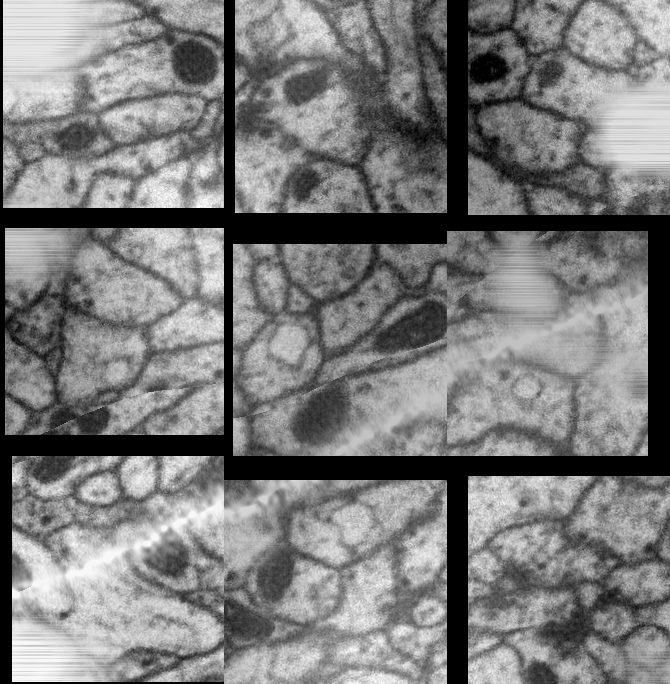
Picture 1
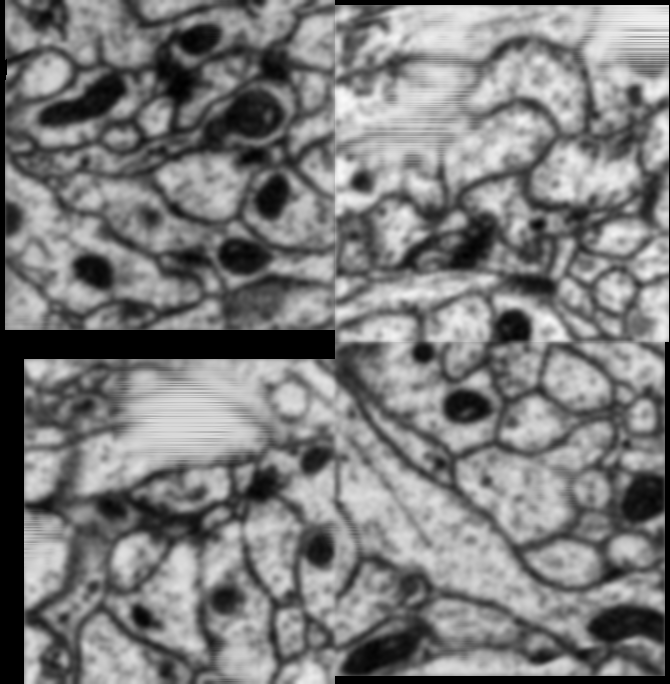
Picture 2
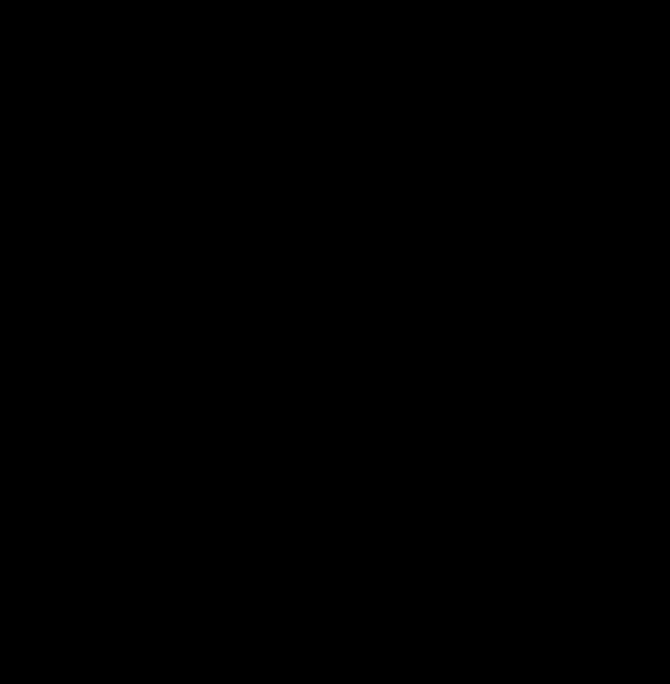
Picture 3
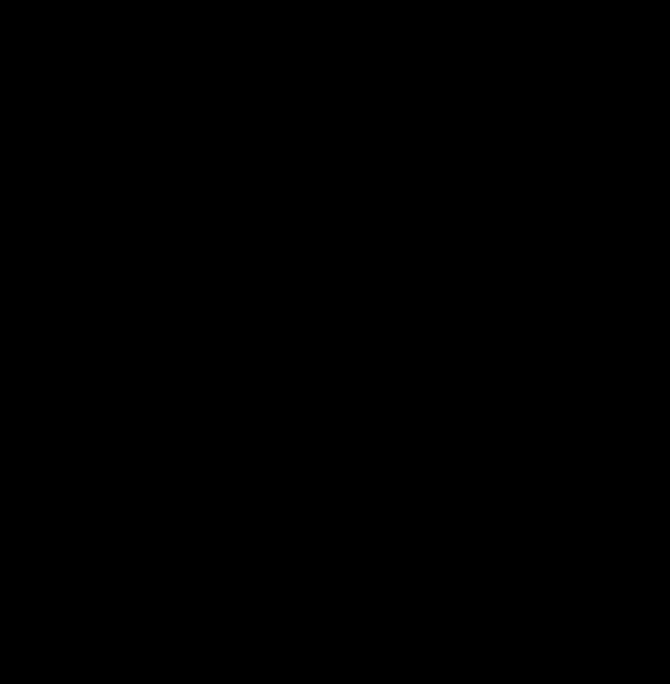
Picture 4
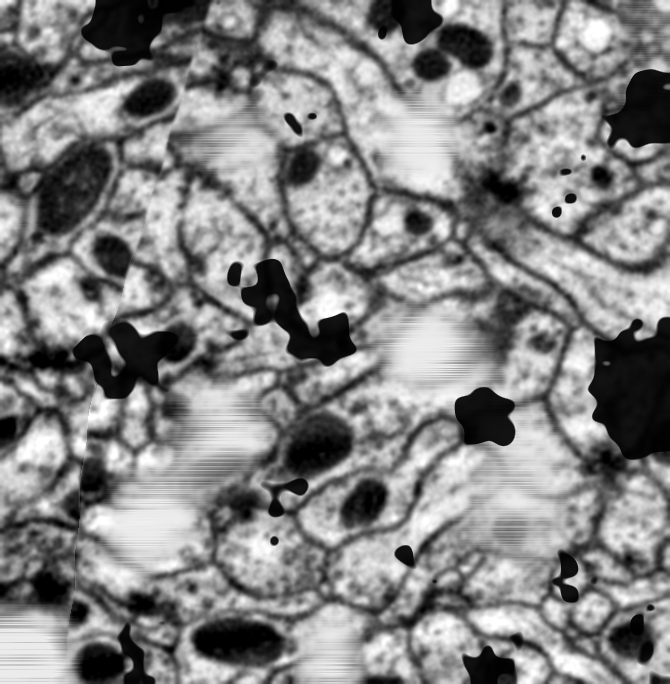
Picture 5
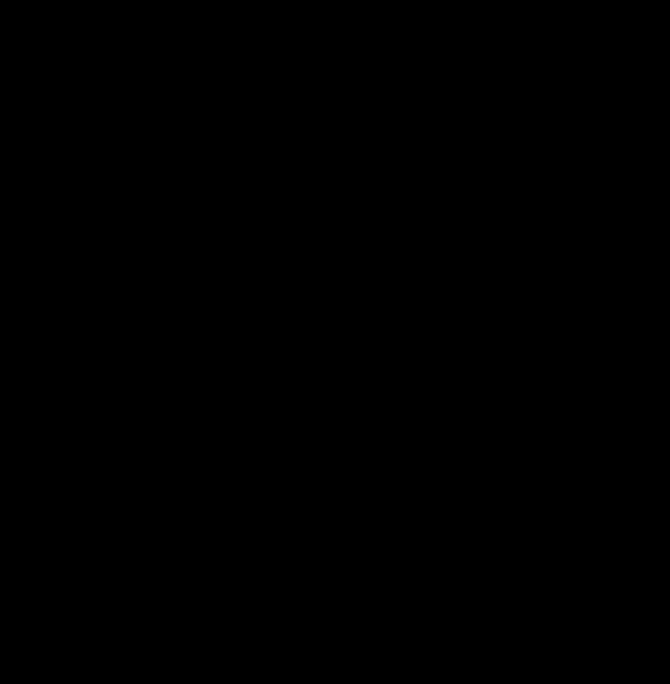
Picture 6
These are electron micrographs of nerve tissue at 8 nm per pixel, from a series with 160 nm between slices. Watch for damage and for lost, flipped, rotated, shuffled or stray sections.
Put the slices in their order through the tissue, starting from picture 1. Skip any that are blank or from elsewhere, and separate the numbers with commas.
1, 2, 5

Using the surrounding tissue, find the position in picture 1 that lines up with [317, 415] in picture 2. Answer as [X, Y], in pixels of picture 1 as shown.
[298, 47]

